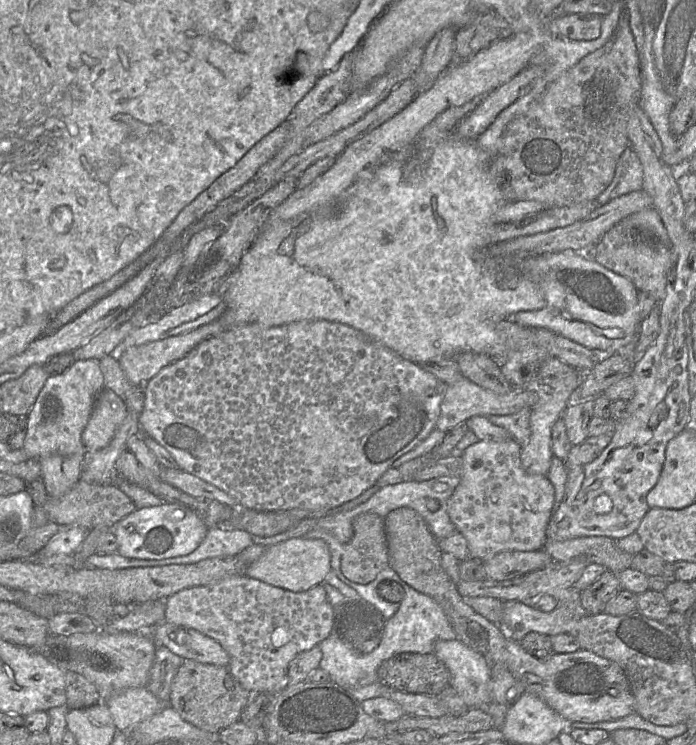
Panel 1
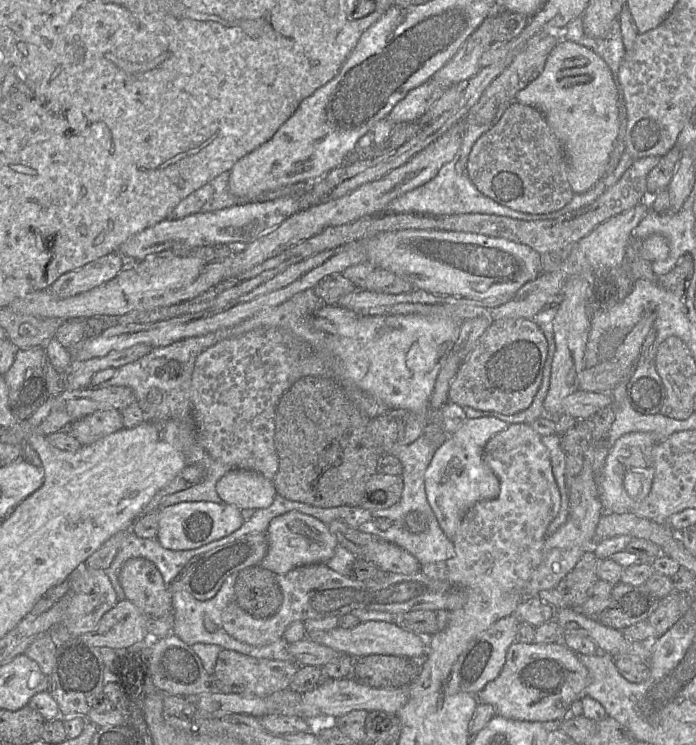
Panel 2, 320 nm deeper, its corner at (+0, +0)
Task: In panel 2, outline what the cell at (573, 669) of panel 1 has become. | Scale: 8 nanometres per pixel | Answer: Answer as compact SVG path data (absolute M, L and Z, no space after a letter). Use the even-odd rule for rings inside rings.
M514 642L506 652L500 674L477 694L477 701L490 704L495 715L553 727L565 718L572 703L584 696L589 683L588 670L564 643Z

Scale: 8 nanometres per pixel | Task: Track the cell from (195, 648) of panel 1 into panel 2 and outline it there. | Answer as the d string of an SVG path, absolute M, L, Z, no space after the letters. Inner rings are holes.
M144 558L129 559L120 571L119 581L126 600L132 602L149 619L159 619L172 614L170 589L151 561Z

